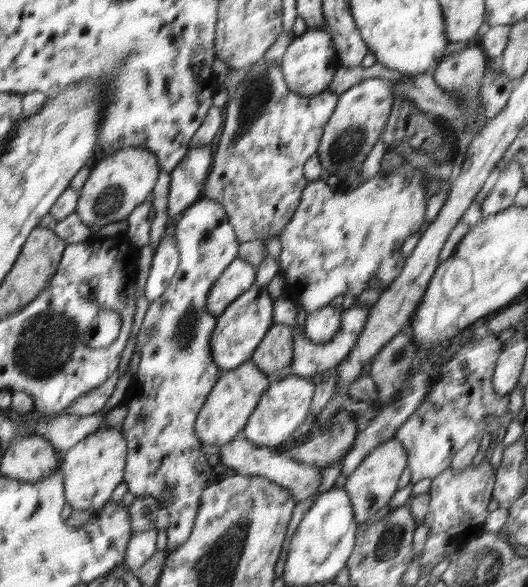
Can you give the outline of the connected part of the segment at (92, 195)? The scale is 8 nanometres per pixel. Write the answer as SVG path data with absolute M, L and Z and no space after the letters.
M122 148L105 156L91 167L86 183L79 190L75 212L88 226L102 227L126 219L154 189L160 173L156 154L142 148Z

